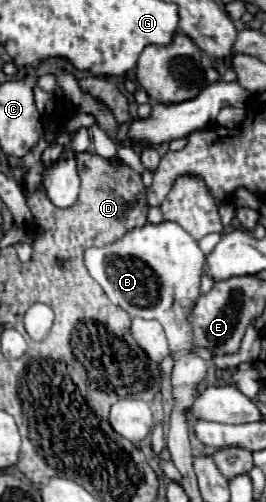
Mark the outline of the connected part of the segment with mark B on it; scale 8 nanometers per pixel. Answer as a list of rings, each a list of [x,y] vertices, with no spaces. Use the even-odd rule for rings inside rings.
[[[148,222],[142,228],[132,228],[114,244],[88,248],[84,260],[90,276],[104,288],[114,304],[124,308],[132,318],[152,318],[164,326],[170,344],[170,356],[174,360],[170,374],[174,396],[172,416],[186,416],[188,420],[188,410],[192,408],[198,386],[204,382],[210,366],[210,362],[196,356],[192,324],[188,320],[196,300],[200,298],[200,278],[204,268],[204,254],[198,248],[198,242],[176,222]]]

